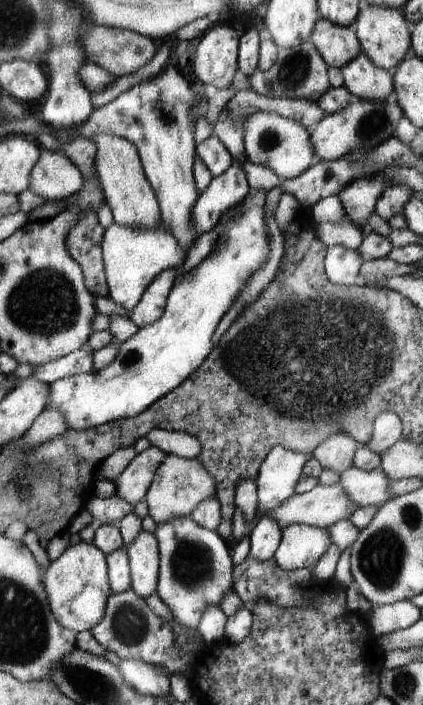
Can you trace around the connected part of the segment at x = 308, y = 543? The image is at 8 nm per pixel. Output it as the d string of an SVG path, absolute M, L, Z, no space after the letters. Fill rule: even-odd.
M291 524L283 529L273 559L283 571L312 568L326 554L331 544L328 529L307 524Z

